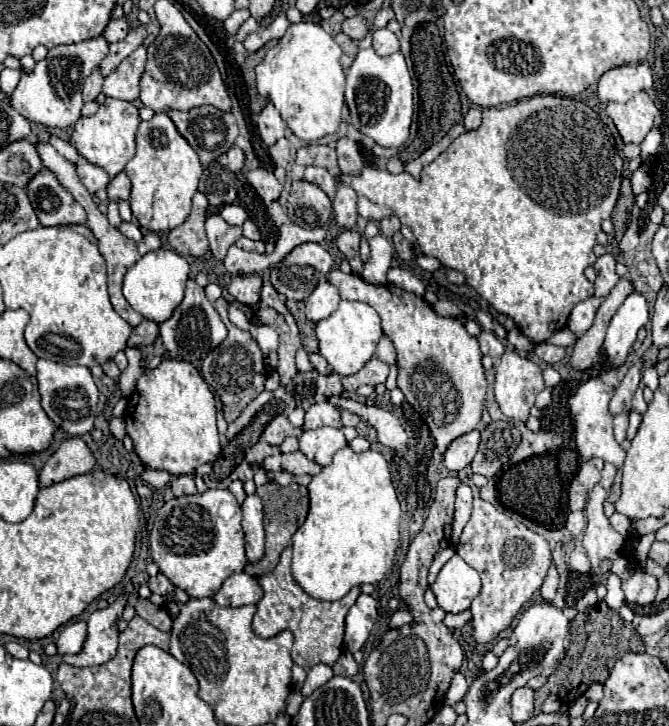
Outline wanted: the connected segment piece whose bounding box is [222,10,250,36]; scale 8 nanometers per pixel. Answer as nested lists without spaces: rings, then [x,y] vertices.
[[[234,10],[222,24],[224,24],[224,30],[230,34],[230,36],[234,36],[238,30],[240,30],[240,26],[244,24],[244,20],[248,20],[250,18],[250,12],[248,10]]]

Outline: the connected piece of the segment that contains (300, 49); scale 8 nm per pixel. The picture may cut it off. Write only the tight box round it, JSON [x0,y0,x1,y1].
[256,22,346,142]

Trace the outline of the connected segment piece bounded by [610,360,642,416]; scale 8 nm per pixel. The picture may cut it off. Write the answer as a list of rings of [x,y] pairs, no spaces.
[[[638,360],[626,374],[626,378],[618,384],[614,398],[610,400],[610,414],[618,416],[622,412],[630,412],[632,410],[632,396],[640,384],[640,368],[642,368],[642,360]]]

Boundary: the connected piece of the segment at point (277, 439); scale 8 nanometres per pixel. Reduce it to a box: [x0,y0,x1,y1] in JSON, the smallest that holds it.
[262,414,300,446]

